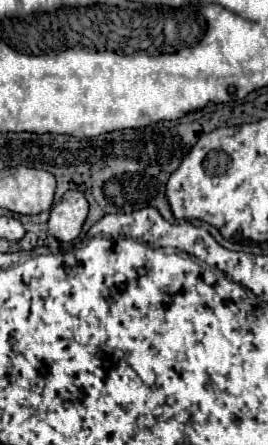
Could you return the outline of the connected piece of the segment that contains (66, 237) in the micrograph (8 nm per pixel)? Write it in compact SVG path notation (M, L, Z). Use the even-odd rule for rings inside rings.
M69 190L63 194L61 202L51 208L49 234L61 242L71 242L81 234L83 222L87 218L89 204L79 190Z

